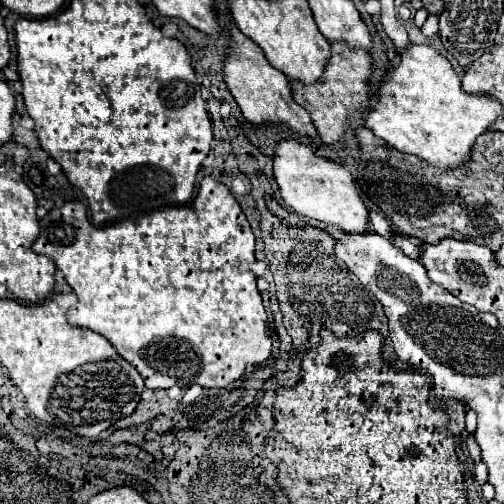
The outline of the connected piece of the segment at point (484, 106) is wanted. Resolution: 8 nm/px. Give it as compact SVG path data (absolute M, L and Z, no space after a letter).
M411 42L399 52L399 64L389 64L389 70L391 72L383 76L379 90L375 92L377 102L363 118L363 126L399 152L415 154L435 166L457 168L467 162L475 138L481 136L491 124L495 124L495 120L503 118L503 106L493 96L467 96L461 92L461 80L455 76L449 60L429 44Z

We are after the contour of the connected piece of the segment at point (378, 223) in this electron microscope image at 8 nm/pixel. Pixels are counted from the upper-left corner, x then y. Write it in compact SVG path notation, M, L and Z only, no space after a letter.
M369 212L369 218L371 218L373 232L389 238L389 234L391 234L391 224L387 222L387 218L385 218L383 214L379 214L379 212Z

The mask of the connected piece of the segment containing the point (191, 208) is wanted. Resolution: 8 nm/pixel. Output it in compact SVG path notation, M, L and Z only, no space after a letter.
M211 176L203 178L199 194L191 204L171 206L167 210L153 212L151 216L145 216L143 220L119 220L119 222L107 224L107 226L93 226L87 218L85 206L79 200L65 202L59 210L53 208L39 220L39 236L33 242L31 250L37 254L49 256L55 262L55 266L63 272L67 284L77 294L79 302L67 312L67 320L73 326L89 328L89 330L105 336L113 344L113 348L121 354L121 358L125 358L143 376L147 388L171 388L171 386L189 388L193 384L199 384L203 388L225 388L245 372L247 364L261 364L271 356L271 338L267 332L267 312L263 308L261 294L255 286L255 274L251 272L251 264L255 262L255 236L251 232L251 226L249 226L241 206L237 204L237 200L229 192L229 188L223 186L221 182L213 180Z

